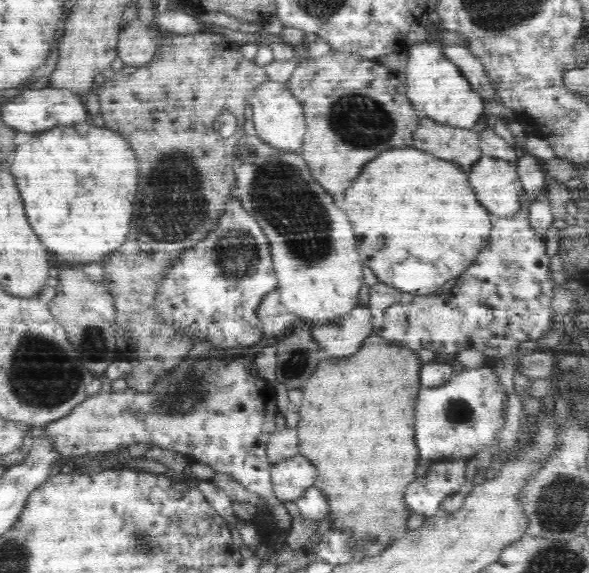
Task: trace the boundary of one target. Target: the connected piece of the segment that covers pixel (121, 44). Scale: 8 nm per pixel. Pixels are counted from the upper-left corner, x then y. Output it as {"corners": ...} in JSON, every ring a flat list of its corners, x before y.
{"corners":[[133,21,122,28,118,44,117,55,124,64,138,66,148,64,155,56,159,39,155,27,146,27]]}

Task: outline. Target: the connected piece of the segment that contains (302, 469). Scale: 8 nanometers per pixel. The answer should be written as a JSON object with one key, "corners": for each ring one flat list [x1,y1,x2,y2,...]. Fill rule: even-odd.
{"corners":[[296,456,271,464,274,494,284,503,298,500,316,482,316,467,304,456]]}

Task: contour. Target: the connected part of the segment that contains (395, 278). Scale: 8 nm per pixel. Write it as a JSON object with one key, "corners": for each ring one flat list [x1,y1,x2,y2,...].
{"corners":[[416,148,384,150,378,158,368,162,360,176,346,190,342,210,348,214,354,232,360,262,364,262,377,276,377,280,405,293,432,295,441,286,460,276,476,260,480,250,488,244,490,222,493,218,480,206,472,188,468,186,468,173,453,162,434,158,432,154]]}

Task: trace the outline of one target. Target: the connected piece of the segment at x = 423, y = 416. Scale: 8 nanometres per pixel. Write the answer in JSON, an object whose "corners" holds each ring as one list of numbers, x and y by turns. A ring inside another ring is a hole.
{"corners":[[490,365,464,369,437,387,421,387,415,409,415,442,420,458,431,462,469,460,480,450,494,445,504,426,507,395]]}

